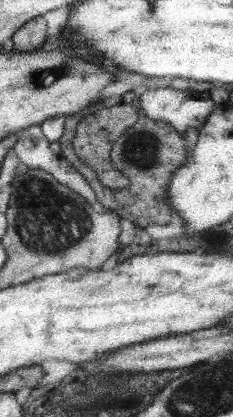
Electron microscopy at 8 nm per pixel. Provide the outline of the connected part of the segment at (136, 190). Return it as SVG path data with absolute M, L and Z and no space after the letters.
M82 109L74 114L66 116L66 126L64 126L64 136L57 140L60 148L60 156L66 162L70 162L92 186L92 190L97 192L100 208L111 209L120 219L131 221L134 225L145 228L151 225L167 225L175 210L171 207L167 189L169 180L173 172L178 167L187 163L186 148L182 135L166 122L156 122L156 120L136 120L132 126L118 136L112 143L109 152L109 160L114 168L118 169L129 180L130 186L122 190L110 190L101 184L96 172L80 160L74 151L73 140L78 123L89 110Z

